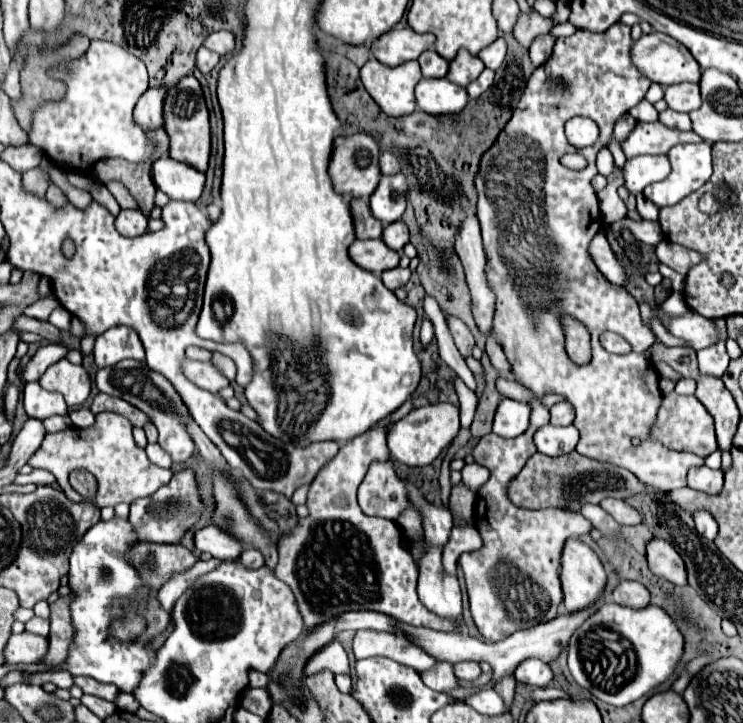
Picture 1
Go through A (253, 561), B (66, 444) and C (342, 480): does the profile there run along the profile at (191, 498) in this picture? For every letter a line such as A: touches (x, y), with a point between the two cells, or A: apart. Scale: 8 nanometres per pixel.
A: apart
B: touches (153, 493)
C: apart

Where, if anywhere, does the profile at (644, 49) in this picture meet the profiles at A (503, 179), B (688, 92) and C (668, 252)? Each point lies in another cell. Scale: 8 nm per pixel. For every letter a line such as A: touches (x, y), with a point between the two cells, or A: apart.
A: touches (635, 66)
B: touches (682, 82)
C: apart

